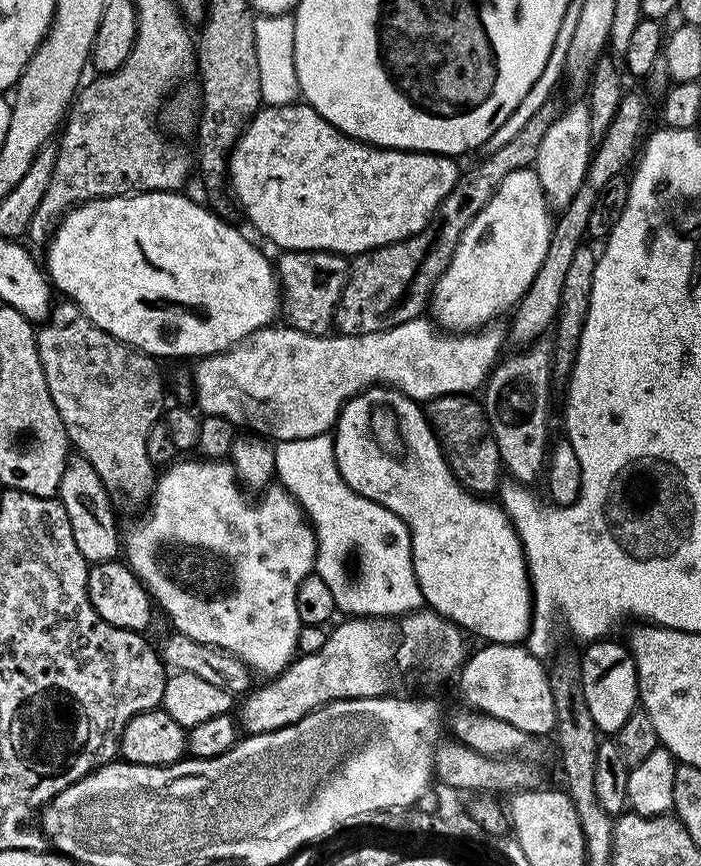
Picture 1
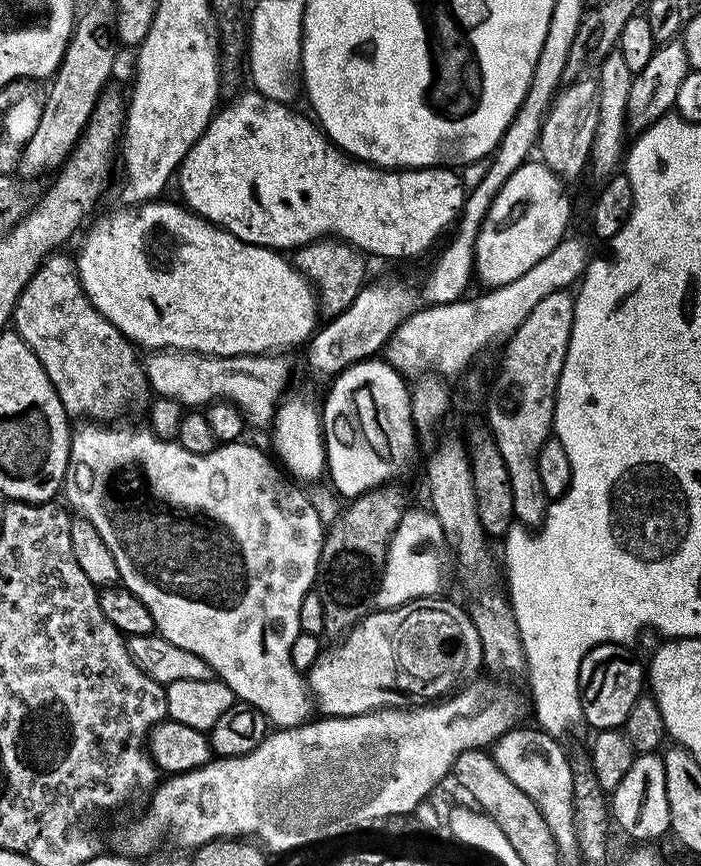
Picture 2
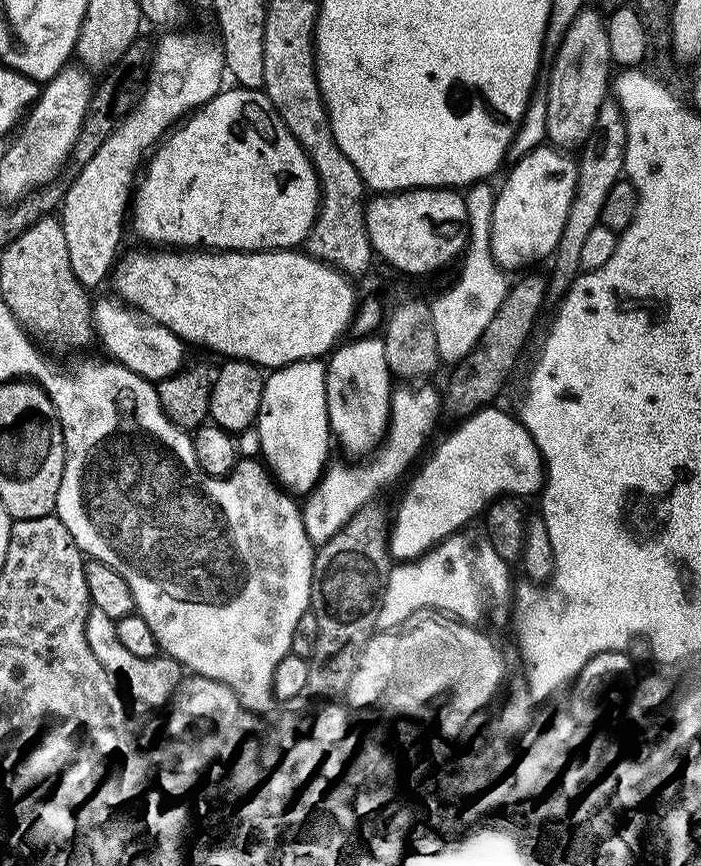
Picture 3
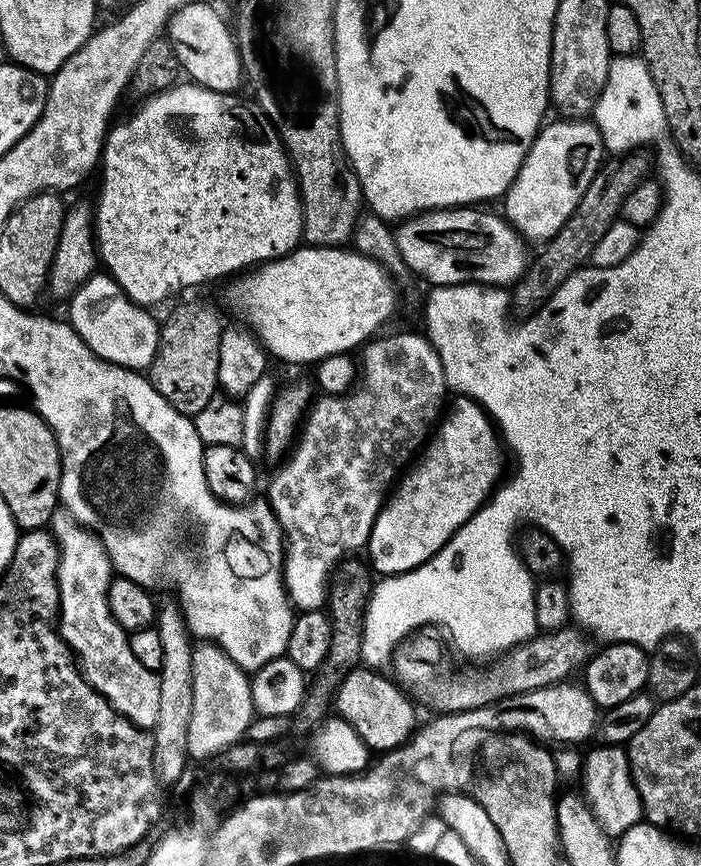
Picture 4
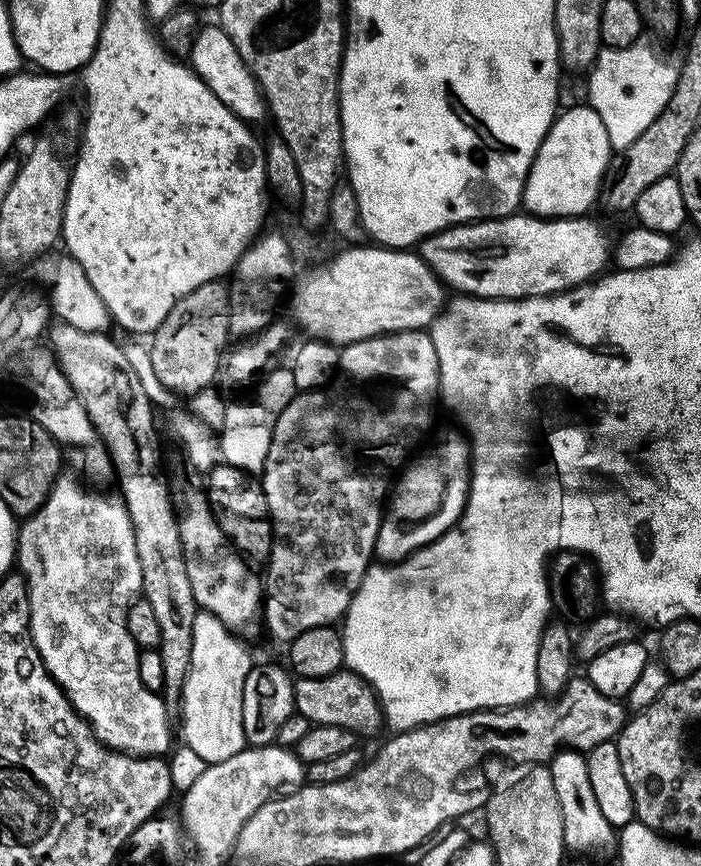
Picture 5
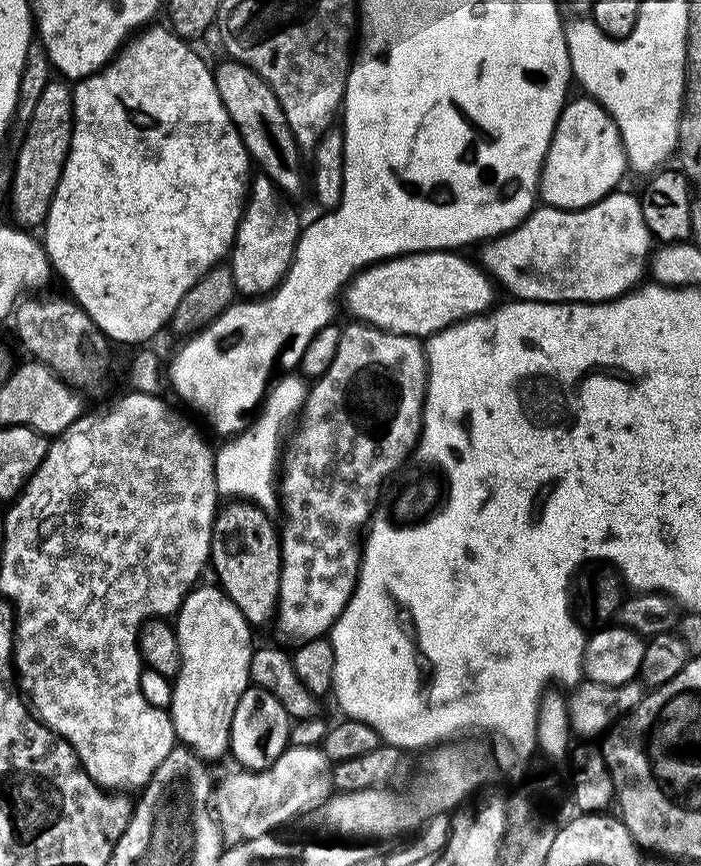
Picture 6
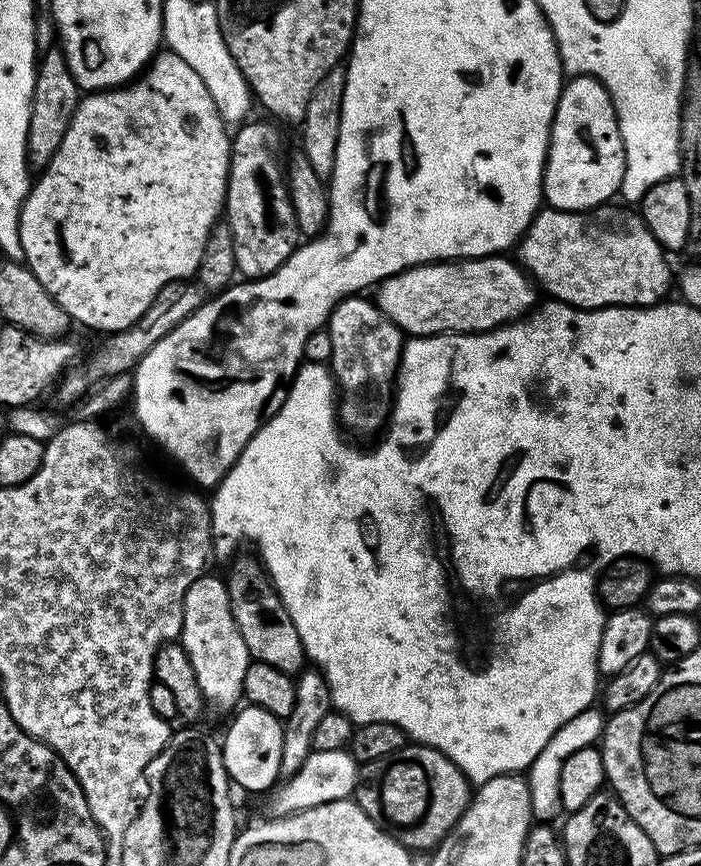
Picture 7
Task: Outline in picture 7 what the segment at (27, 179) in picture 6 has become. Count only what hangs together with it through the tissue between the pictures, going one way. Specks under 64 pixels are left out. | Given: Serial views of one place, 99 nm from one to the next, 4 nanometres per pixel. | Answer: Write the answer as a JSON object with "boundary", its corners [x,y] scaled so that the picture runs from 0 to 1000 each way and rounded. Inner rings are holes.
{"boundary":[[[76,53],[56,66],[51,75],[40,147],[40,187],[47,195],[61,196],[68,193],[83,169],[88,169],[88,159],[94,159],[94,150],[106,136],[106,127],[114,124],[116,119],[117,107],[106,85],[100,85],[100,76],[94,72],[91,60],[84,53]]]}

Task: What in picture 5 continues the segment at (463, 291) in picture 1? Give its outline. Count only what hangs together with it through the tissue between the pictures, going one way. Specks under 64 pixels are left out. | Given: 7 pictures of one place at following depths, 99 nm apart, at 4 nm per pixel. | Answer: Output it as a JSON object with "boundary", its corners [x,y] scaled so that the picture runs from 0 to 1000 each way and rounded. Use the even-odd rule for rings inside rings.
{"boundary":[[[842,122],[832,124],[810,125],[806,129],[803,126],[770,165],[748,211],[745,232],[746,239],[760,249],[827,252],[843,236],[852,234],[876,169],[864,155],[864,145],[859,145],[859,136],[853,136]]]}

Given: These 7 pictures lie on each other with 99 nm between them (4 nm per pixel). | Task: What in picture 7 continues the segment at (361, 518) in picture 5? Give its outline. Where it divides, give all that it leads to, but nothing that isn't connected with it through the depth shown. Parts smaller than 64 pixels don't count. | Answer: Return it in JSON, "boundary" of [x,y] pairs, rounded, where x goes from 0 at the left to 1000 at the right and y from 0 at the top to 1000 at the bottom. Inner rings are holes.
{"boundary":[[[518,341],[495,342],[476,353],[468,365],[465,382],[471,386],[474,413],[471,428],[482,445],[488,458],[488,490],[492,495],[514,503],[535,505],[552,491],[562,461],[562,440],[571,423],[571,411],[576,408],[578,385],[559,370],[548,366],[546,358],[529,345],[518,346]]]}

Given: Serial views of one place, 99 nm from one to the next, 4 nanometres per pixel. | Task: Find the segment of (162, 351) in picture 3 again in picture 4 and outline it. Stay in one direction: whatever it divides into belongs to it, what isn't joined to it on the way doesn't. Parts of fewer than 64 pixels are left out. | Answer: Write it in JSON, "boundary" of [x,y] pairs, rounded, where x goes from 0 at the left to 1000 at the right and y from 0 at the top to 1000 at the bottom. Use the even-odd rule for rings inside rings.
{"boundary":[[[137,314],[103,338],[94,361],[98,374],[147,416],[188,428],[210,428],[228,402],[228,374],[204,352],[190,349],[151,314]]]}

